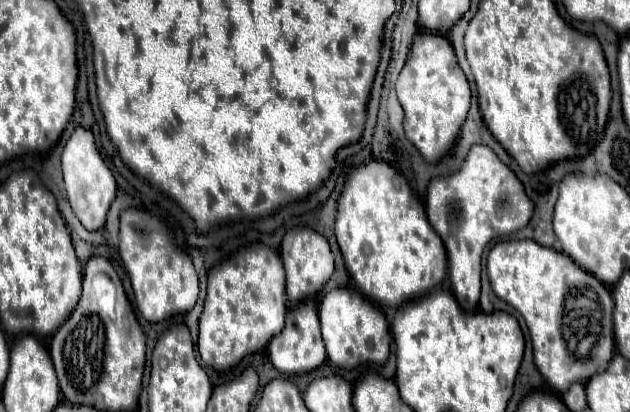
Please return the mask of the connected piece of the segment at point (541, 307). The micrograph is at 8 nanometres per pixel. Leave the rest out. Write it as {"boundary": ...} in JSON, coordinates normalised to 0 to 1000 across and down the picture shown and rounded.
{"boundary":[[[844,580],[797,585],[775,614],[775,672],[784,711],[810,735],[835,779],[848,837],[848,876],[863,920],[895,954],[914,925],[933,925],[943,905],[956,905],[975,862],[975,779],[968,706],[937,663],[921,653],[895,614],[863,600]]]}

